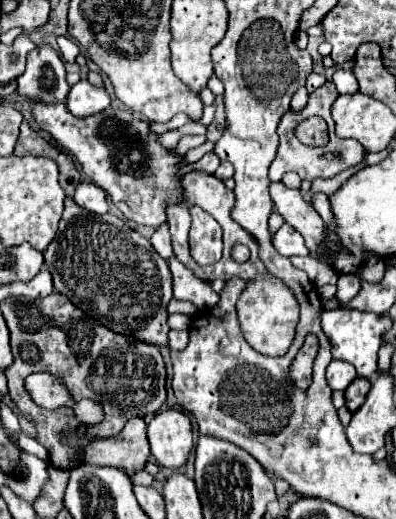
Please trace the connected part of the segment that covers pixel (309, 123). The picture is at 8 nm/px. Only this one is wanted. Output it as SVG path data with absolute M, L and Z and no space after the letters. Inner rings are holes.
M319 116L309 117L297 125L297 137L301 137L305 145L326 145L329 140L327 124Z

